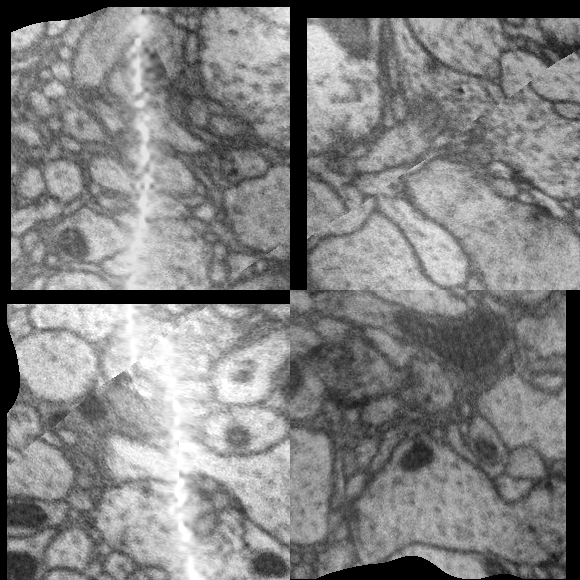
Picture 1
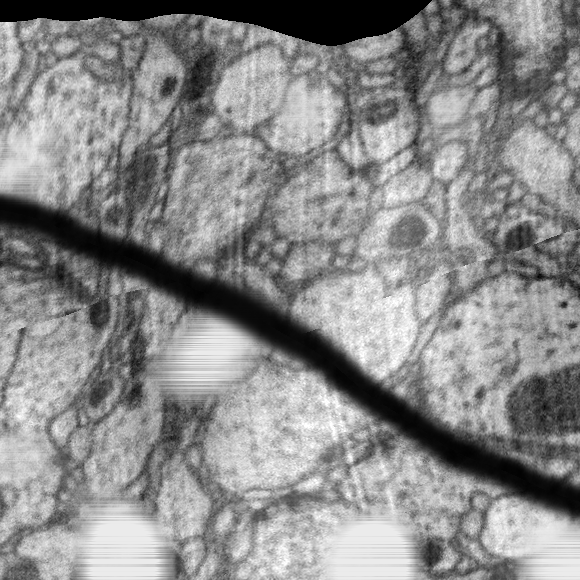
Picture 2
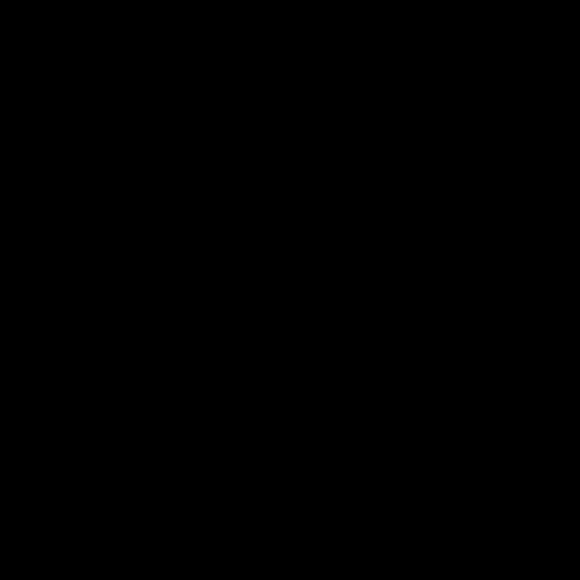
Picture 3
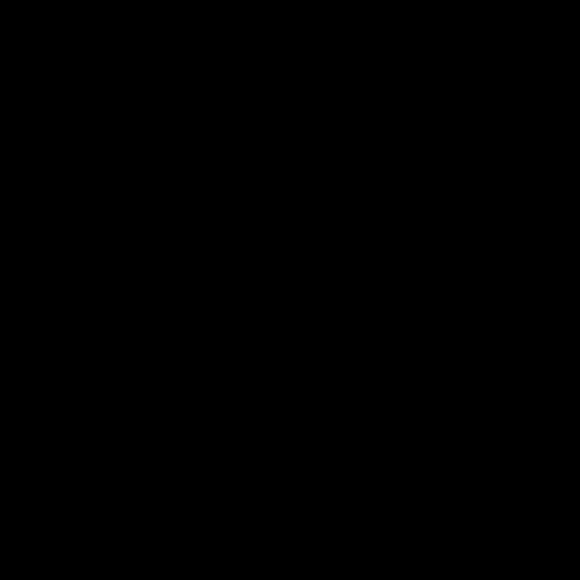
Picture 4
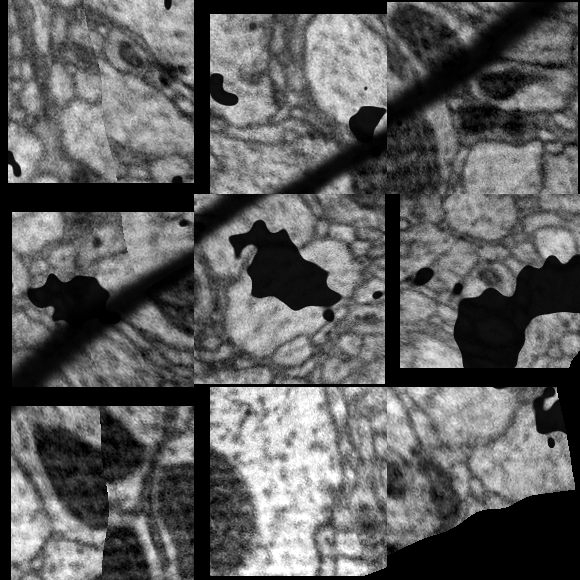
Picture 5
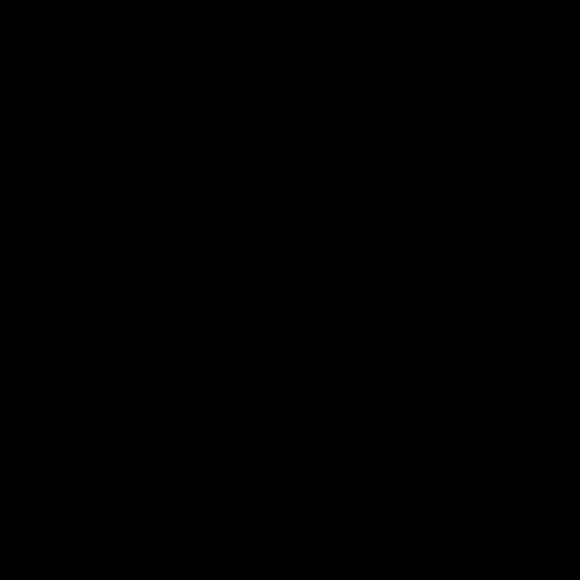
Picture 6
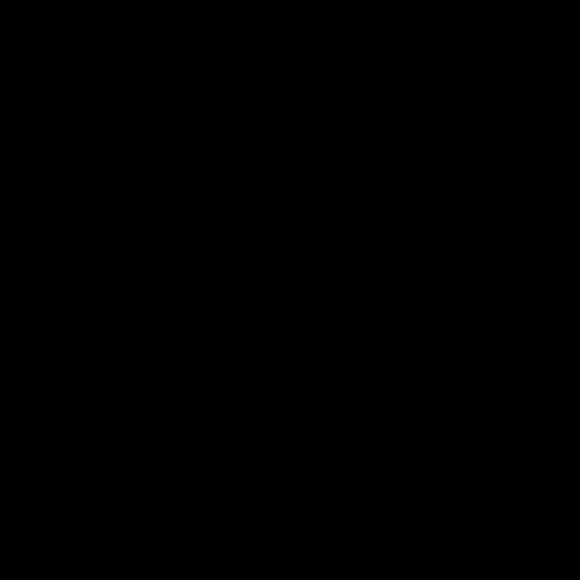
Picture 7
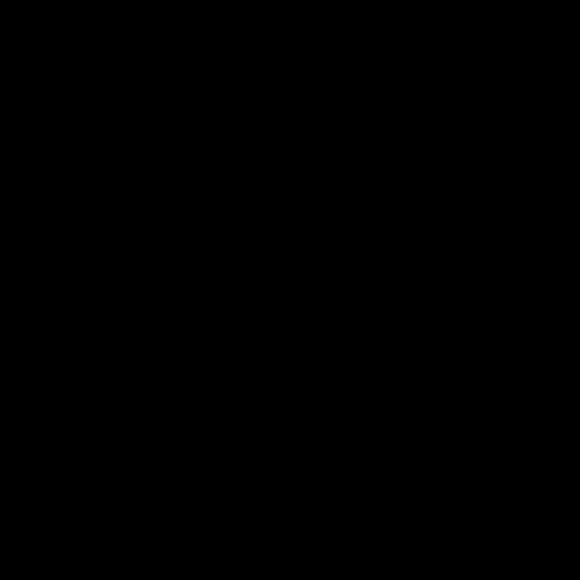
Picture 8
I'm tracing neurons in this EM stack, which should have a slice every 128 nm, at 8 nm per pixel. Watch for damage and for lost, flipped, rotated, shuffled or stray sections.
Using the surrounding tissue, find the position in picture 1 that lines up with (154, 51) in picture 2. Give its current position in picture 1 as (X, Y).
(80, 467)

